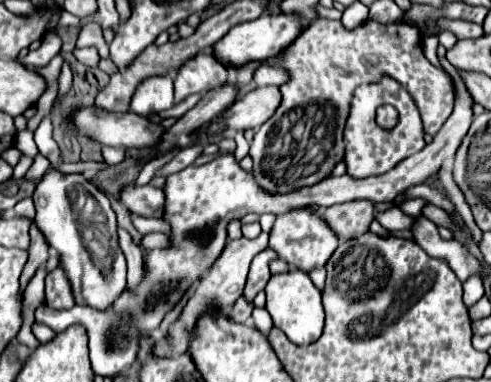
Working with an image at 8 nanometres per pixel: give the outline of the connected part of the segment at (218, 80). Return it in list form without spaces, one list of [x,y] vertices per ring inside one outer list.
[[[197,54],[187,60],[175,78],[175,102],[181,102],[189,94],[205,94],[215,86],[229,80],[229,72],[211,54]]]

